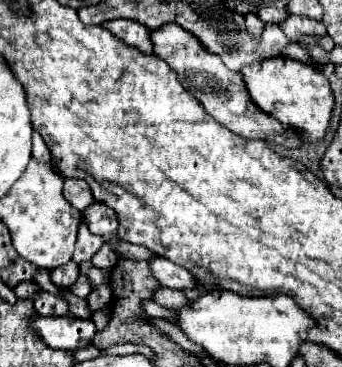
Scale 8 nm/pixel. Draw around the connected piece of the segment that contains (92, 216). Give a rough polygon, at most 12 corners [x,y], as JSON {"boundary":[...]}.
{"boundary":[[105,203],[83,211],[91,233],[107,237],[117,231],[117,215]]}

